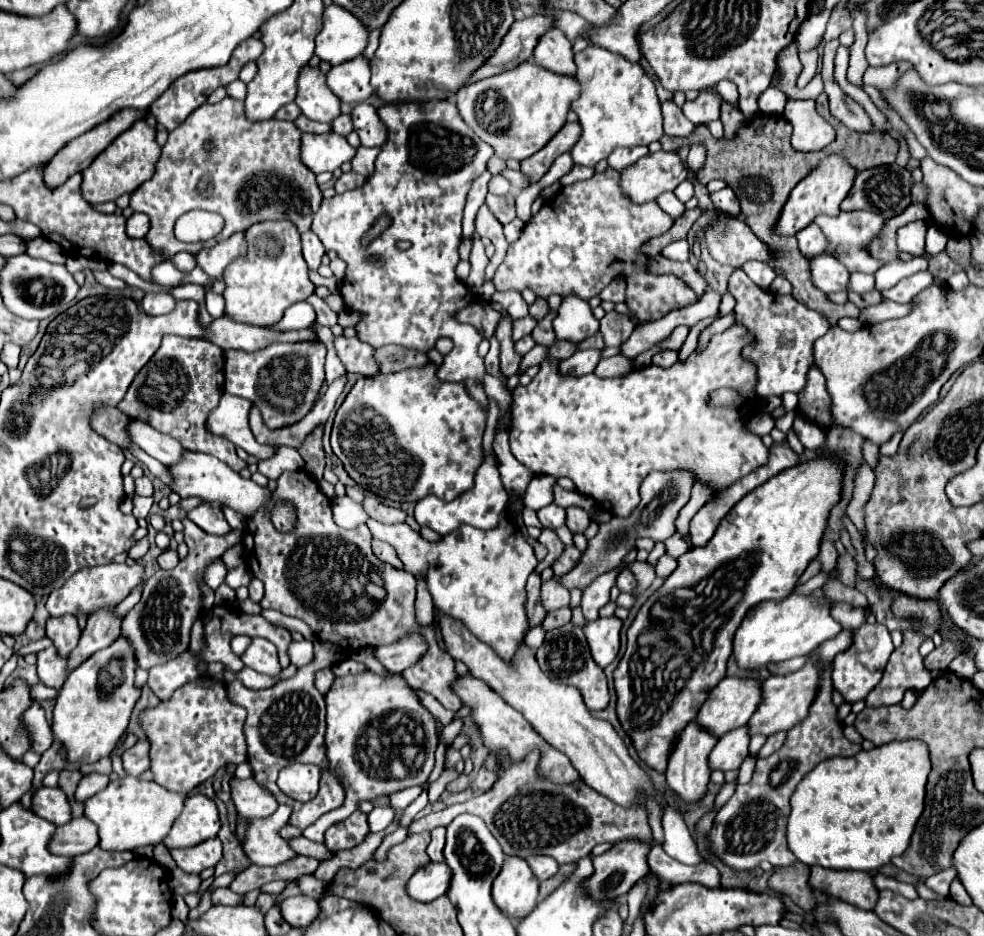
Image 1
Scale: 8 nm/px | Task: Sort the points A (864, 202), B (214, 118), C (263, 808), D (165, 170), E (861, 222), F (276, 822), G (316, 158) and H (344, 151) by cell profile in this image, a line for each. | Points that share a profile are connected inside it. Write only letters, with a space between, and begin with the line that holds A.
A
B D
C
E
F
G H

